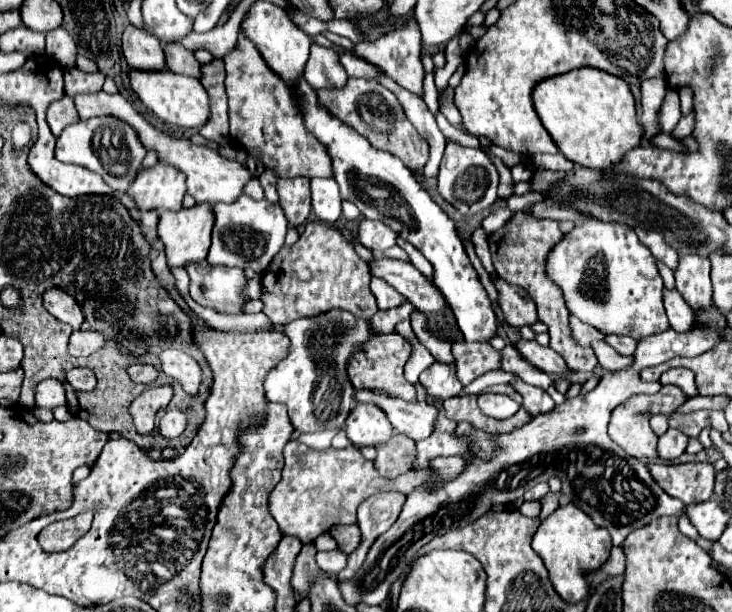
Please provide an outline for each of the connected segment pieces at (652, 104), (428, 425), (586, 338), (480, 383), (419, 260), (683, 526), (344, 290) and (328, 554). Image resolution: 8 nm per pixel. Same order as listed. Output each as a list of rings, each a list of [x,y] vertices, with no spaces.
[[[647,79],[641,83],[641,91],[643,91],[643,101],[641,101],[639,121],[643,125],[649,125],[649,129],[645,129],[645,137],[651,139],[653,135],[659,133],[659,129],[655,125],[655,115],[665,99],[667,83],[665,83],[665,79]]]
[[[423,385],[417,387],[415,401],[389,399],[389,397],[373,395],[367,389],[357,391],[357,401],[373,401],[373,403],[377,403],[385,411],[385,415],[391,421],[391,425],[399,433],[405,433],[407,437],[415,442],[425,440],[429,438],[431,433],[435,433],[435,407],[431,407],[425,401]]]
[[[571,315],[569,318],[570,328],[572,330],[572,337],[581,346],[590,346],[594,339],[604,339],[605,335],[599,333],[597,329],[591,327],[589,324],[583,323],[577,317]]]
[[[491,370],[476,378],[468,386],[463,387],[459,393],[459,397],[478,394],[484,389],[496,384],[508,384],[517,375],[512,372],[505,372],[503,370]]]
[[[401,237],[397,239],[397,245],[403,247],[403,249],[407,251],[407,255],[409,255],[409,261],[411,261],[411,263],[413,263],[413,265],[415,265],[415,267],[417,267],[429,281],[433,281],[433,267],[431,267],[431,263],[429,263],[429,261],[427,261],[427,259],[425,259],[425,257],[411,245],[411,243],[403,241]]]
[[[686,516],[680,517],[680,520],[678,521],[678,528],[681,533],[686,535],[687,537],[693,539],[699,546],[701,546],[707,553],[711,553],[711,541],[705,540],[698,534],[697,530],[693,525],[691,525],[689,520]]]
[[[307,223],[293,247],[283,247],[263,273],[263,313],[273,321],[287,325],[301,317],[315,317],[331,309],[345,309],[355,317],[371,319],[377,313],[375,295],[369,289],[371,275],[367,263],[343,241],[341,233],[325,223]]]
[[[321,551],[317,553],[317,565],[321,567],[321,571],[329,571],[329,573],[339,573],[347,563],[347,555],[341,551]]]

